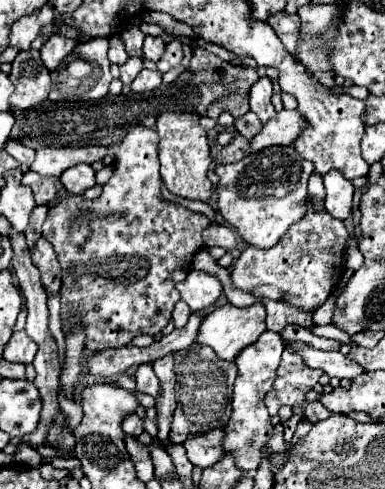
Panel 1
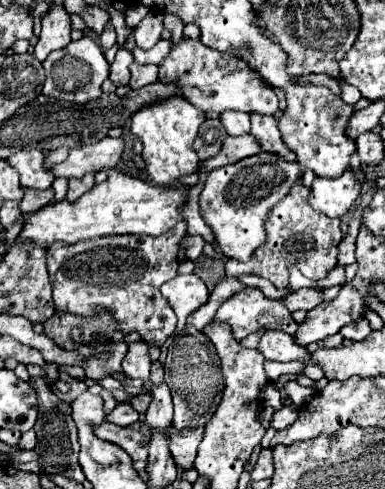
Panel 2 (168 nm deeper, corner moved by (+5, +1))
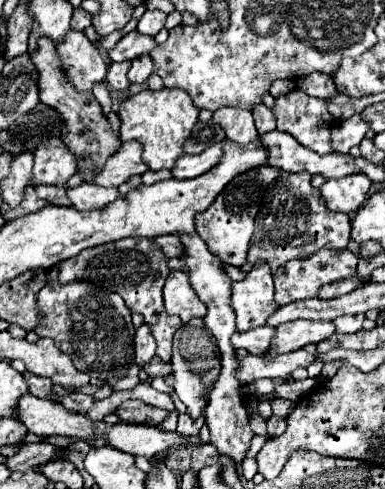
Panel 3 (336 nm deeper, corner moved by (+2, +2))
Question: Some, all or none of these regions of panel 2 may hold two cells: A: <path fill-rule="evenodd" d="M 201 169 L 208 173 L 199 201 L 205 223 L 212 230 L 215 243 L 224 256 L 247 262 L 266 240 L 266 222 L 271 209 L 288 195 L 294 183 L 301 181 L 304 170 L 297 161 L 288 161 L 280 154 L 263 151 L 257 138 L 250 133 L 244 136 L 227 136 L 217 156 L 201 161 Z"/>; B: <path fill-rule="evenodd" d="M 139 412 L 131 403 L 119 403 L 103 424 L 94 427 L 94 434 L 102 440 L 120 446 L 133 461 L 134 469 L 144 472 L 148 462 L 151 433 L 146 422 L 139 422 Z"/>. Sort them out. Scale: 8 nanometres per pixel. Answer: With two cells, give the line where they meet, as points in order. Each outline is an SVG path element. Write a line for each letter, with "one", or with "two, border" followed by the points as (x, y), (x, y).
A: two, border (262, 151), (233, 163), (219, 165), (207, 172)
B: two, border (137, 421), (124, 426), (107, 422)

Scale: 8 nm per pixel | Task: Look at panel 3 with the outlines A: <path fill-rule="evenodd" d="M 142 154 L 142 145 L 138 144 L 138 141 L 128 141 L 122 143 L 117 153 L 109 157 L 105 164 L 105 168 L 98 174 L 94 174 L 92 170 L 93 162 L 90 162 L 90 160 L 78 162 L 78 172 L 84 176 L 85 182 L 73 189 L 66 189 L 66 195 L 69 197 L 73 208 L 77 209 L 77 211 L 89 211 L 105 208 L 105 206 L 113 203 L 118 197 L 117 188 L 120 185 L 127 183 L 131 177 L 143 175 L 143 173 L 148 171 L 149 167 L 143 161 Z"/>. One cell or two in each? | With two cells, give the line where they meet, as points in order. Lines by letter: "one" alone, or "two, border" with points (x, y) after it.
A: two, border (85, 182), (101, 184), (116, 188)

